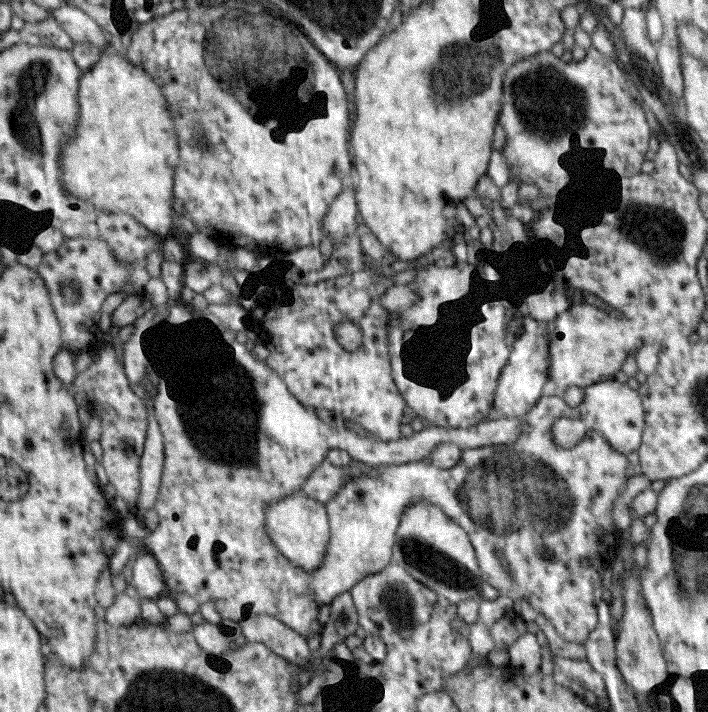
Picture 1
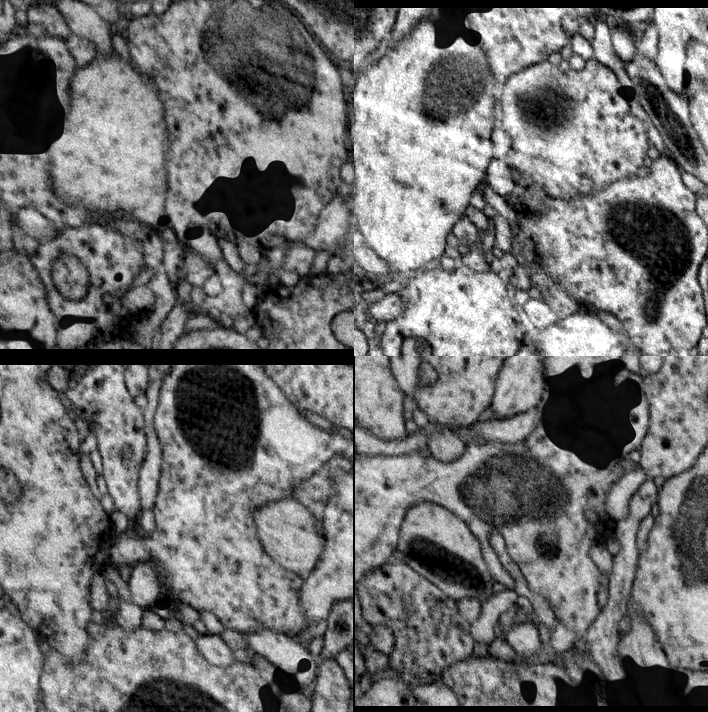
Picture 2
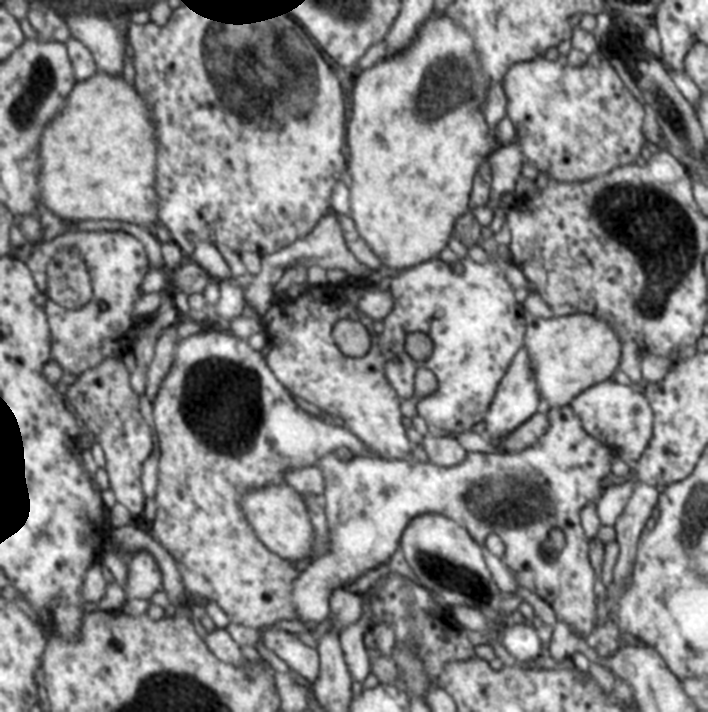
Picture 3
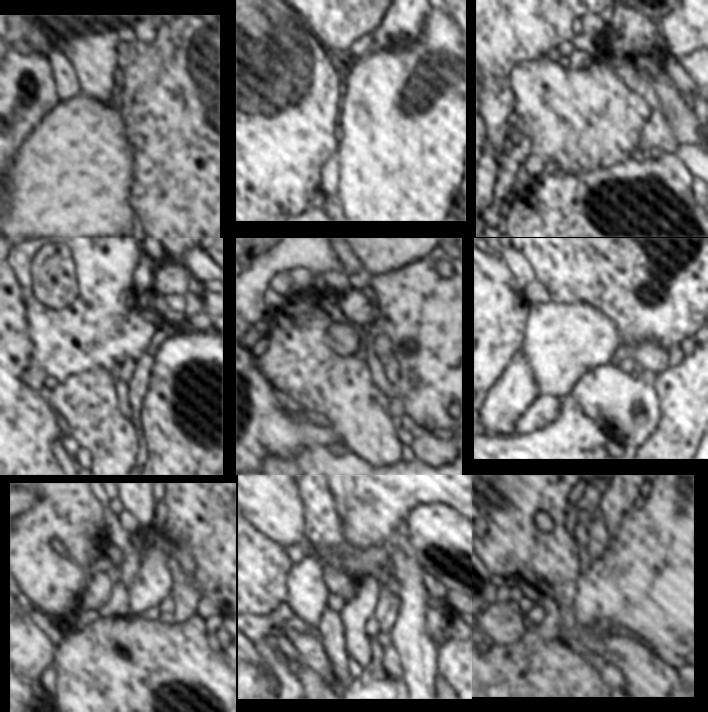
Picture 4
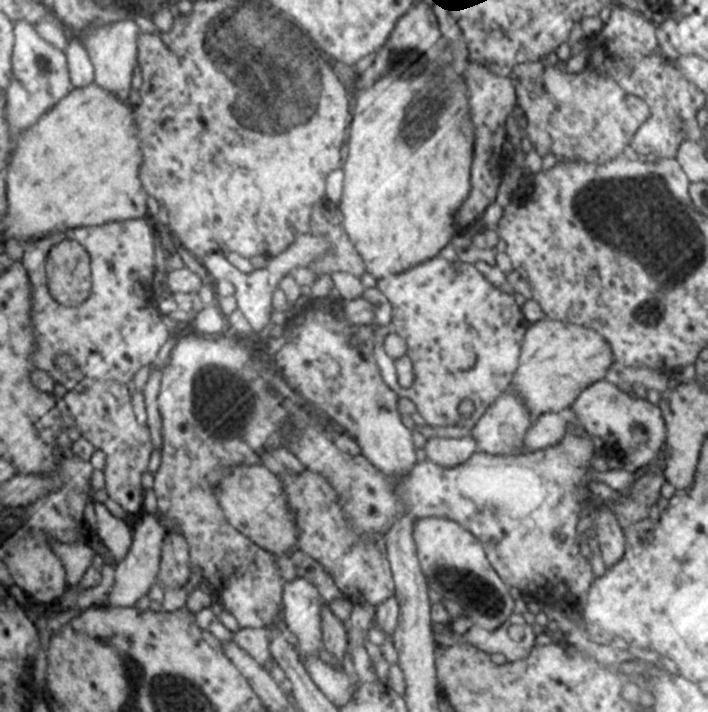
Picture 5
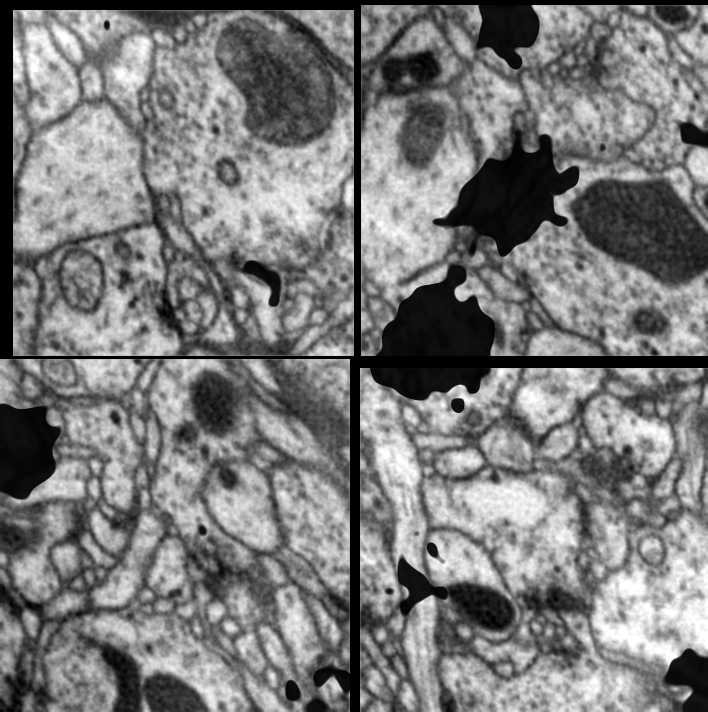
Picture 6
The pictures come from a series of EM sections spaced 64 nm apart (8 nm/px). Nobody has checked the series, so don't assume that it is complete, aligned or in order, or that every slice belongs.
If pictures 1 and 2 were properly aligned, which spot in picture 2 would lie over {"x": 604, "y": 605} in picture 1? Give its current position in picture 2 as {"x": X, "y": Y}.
{"x": 605, "y": 599}

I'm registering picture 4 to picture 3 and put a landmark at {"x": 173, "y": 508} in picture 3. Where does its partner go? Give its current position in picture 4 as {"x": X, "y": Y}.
{"x": 183, "y": 516}

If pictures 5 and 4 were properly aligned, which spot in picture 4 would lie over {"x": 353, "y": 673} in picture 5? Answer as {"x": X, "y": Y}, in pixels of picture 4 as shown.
{"x": 354, "y": 660}

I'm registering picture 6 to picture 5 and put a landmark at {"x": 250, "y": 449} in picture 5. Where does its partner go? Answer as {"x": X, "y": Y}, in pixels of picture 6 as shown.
{"x": 245, "y": 452}

